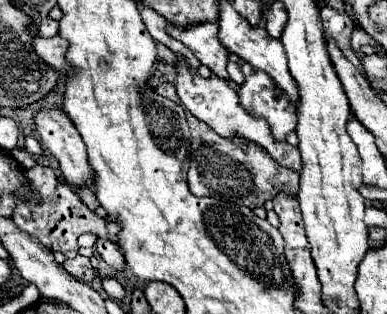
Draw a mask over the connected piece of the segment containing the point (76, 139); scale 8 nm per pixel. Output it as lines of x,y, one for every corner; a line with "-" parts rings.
43,108
33,120
43,146
57,158
67,182
89,186
91,170
87,168
87,150
67,114
59,108

